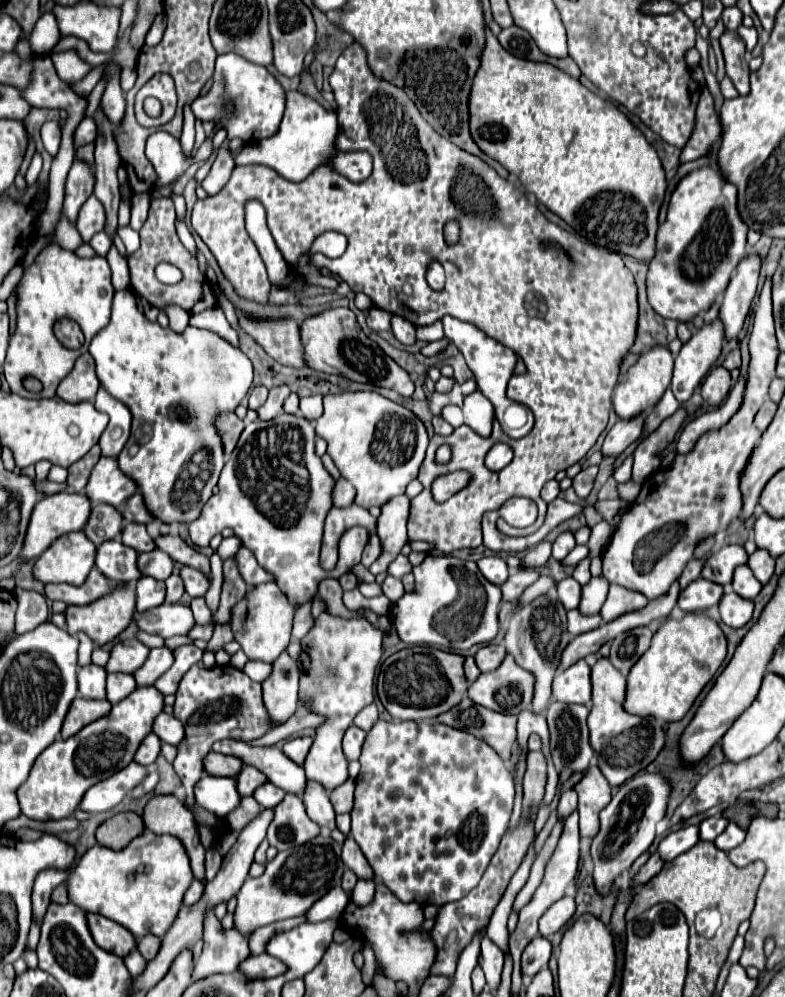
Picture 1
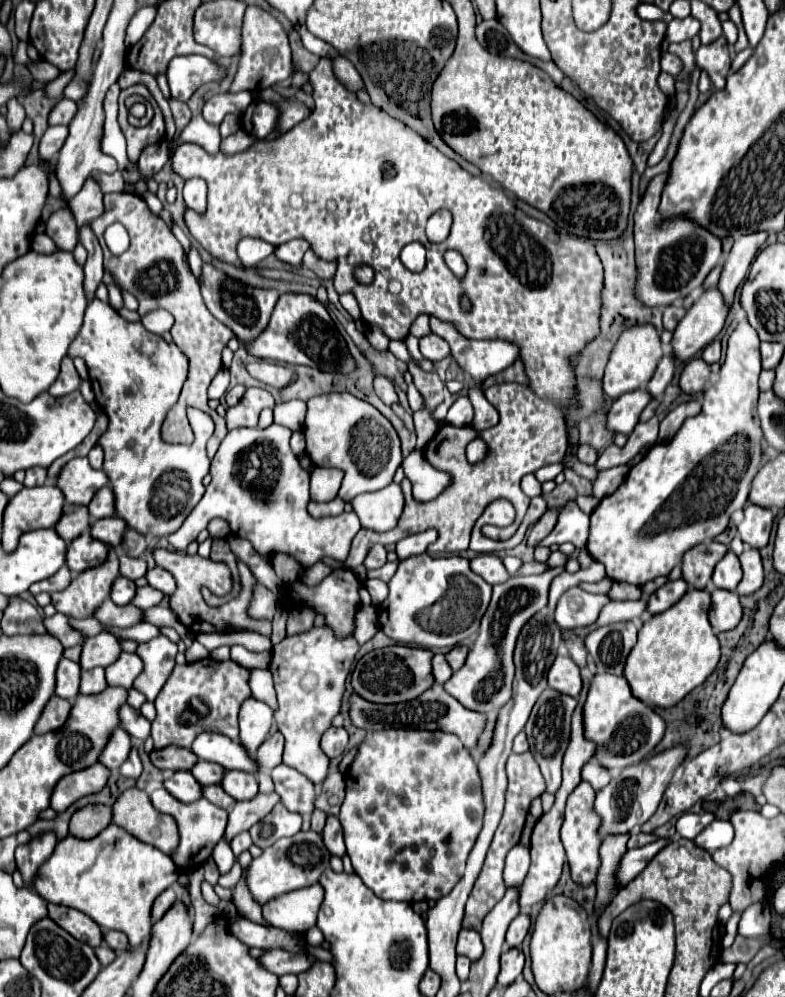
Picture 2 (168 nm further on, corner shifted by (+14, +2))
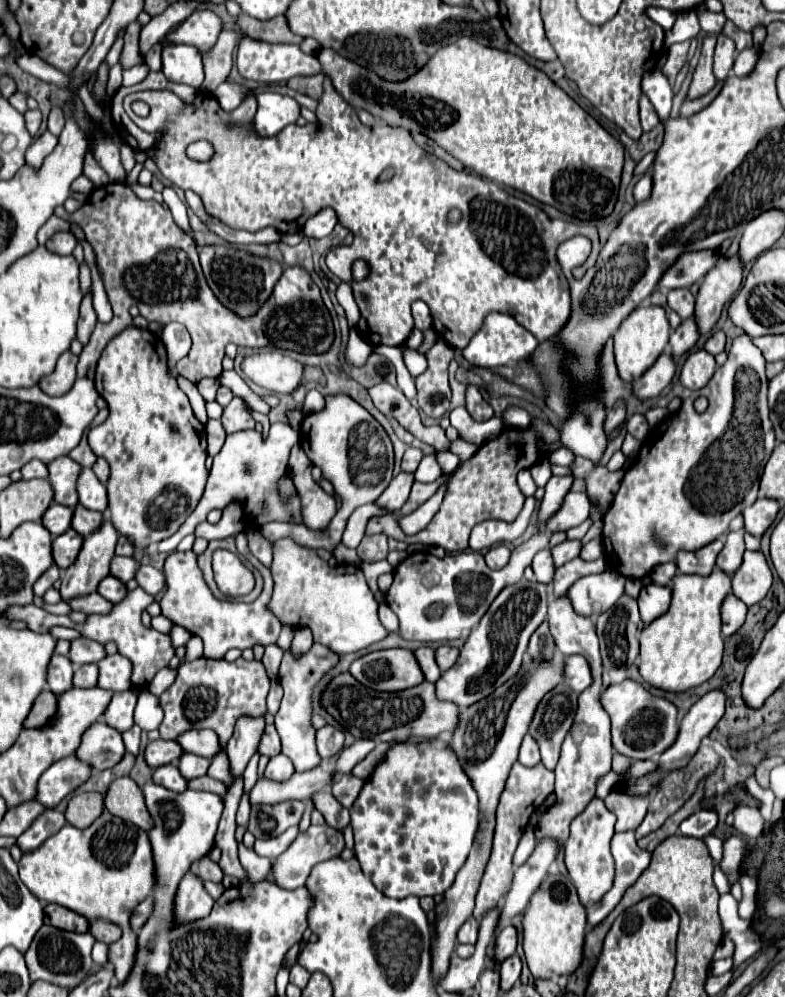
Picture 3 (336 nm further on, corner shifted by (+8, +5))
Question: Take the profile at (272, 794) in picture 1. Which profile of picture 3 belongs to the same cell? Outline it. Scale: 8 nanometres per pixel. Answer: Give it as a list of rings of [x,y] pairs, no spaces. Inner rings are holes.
[[[219,751],[219,755],[215,755],[211,759],[211,765],[207,769],[207,775],[213,777],[213,779],[219,779],[225,785],[231,785],[233,783],[233,777],[229,773],[229,761],[227,761],[225,751]]]

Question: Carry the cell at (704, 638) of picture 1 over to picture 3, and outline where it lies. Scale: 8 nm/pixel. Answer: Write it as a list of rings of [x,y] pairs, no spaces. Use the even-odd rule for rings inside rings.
[[[715,571],[707,577],[681,575],[673,577],[671,607],[641,631],[641,677],[663,691],[687,691],[707,681],[721,665],[721,603],[731,593],[731,577]]]

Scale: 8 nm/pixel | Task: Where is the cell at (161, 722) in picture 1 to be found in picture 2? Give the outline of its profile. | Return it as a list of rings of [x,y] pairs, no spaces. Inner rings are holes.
[[[125,704],[119,710],[119,716],[121,716],[121,726],[129,732],[131,738],[147,740],[151,736],[151,722],[139,710],[135,710],[129,704]]]

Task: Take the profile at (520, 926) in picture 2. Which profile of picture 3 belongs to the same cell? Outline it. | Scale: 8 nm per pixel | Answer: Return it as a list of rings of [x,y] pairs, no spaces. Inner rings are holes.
[[[507,925],[495,937],[495,947],[491,951],[491,959],[495,959],[495,963],[501,963],[515,953],[515,947],[517,947],[517,931],[515,931],[515,927]]]

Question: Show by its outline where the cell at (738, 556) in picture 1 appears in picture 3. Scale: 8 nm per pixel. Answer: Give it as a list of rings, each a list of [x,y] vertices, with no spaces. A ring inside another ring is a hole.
[[[717,539],[697,551],[679,551],[675,565],[679,573],[695,573],[695,575],[709,575],[715,567],[715,559],[723,549],[723,541]]]

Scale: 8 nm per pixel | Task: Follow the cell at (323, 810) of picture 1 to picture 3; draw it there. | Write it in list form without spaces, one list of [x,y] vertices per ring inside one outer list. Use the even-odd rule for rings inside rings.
[[[275,755],[275,759],[269,759],[265,767],[265,777],[273,781],[287,781],[293,773],[293,763],[285,755]]]

